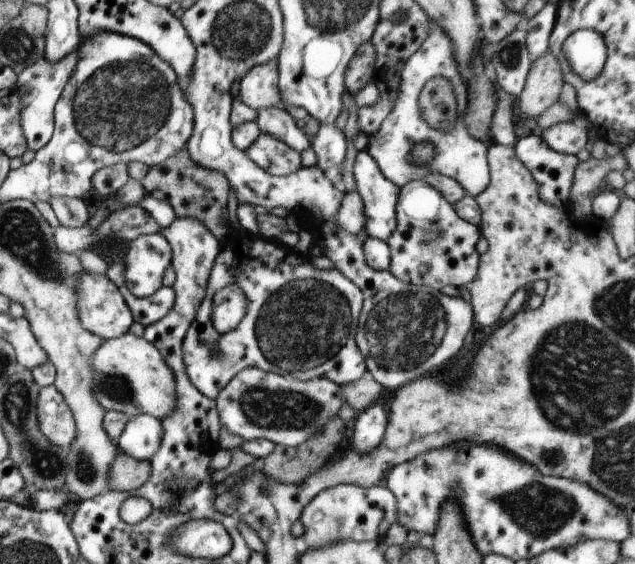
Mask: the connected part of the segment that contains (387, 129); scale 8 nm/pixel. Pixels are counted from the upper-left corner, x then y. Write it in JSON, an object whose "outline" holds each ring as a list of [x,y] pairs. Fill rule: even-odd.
{"outline":[[[430,21],[430,33],[428,39],[420,45],[420,49],[406,61],[406,65],[402,67],[400,73],[400,91],[398,91],[398,99],[392,107],[392,111],[386,115],[386,119],[382,121],[380,129],[368,137],[368,145],[366,151],[370,153],[370,157],[376,161],[376,165],[380,167],[380,171],[384,173],[384,177],[388,181],[392,181],[398,187],[404,187],[406,183],[410,183],[412,179],[420,179],[424,177],[424,173],[440,173],[446,175],[450,179],[454,179],[468,197],[478,197],[490,183],[490,167],[488,167],[488,145],[484,145],[482,141],[474,139],[472,133],[468,131],[466,123],[464,123],[464,109],[468,105],[468,91],[466,85],[458,73],[456,61],[454,61],[454,47],[452,41],[446,37],[446,33]],[[430,79],[448,79],[452,83],[454,89],[454,99],[456,99],[456,121],[448,131],[436,131],[432,129],[424,117],[422,111],[418,107],[418,97],[420,91],[426,87],[426,83]],[[420,141],[430,141],[434,145],[434,159],[436,163],[426,165],[426,167],[416,167],[414,163],[408,161],[408,153],[412,149],[412,145],[420,143]]]}

